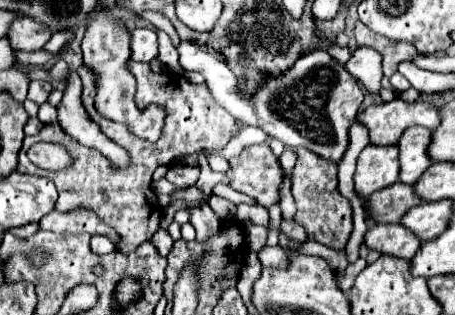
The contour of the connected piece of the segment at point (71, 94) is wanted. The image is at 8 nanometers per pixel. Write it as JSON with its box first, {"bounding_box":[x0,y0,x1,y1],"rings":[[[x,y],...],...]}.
{"bounding_box":[58,73,128,167],"rings":[[[68,73],[64,99],[58,105],[60,125],[70,137],[74,137],[82,145],[98,149],[116,167],[128,167],[128,151],[120,145],[114,145],[114,141],[110,141],[100,133],[98,125],[94,125],[94,121],[84,111],[84,105],[80,101],[80,91],[82,91],[82,85],[78,81],[78,75]]]}

